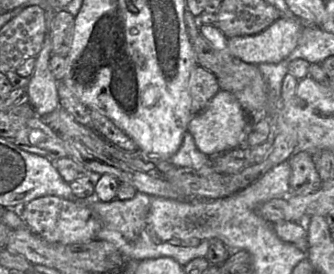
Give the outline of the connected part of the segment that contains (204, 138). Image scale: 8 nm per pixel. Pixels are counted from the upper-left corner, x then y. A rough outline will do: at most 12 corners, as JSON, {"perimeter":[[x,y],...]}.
{"perimeter":[[219,90],[187,132],[212,157],[242,145],[244,109]]}

